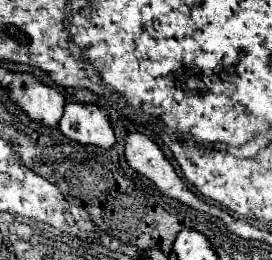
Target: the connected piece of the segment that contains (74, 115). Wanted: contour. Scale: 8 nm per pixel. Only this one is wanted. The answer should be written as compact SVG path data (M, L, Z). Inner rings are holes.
M70 102L58 124L64 136L80 144L96 144L110 148L114 144L114 130L108 112L98 104Z

